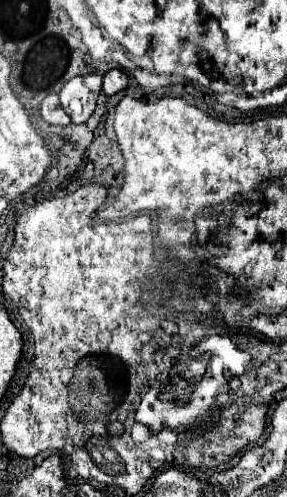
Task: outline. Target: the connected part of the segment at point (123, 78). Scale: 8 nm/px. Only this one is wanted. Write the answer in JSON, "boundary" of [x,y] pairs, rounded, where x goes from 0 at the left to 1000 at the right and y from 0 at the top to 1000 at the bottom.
{"boundary":[[[383,139],[383,143],[362,151],[362,171],[355,171],[355,179],[362,179],[369,191],[397,191],[397,187],[439,179],[439,171],[446,171],[446,151],[439,151],[425,139]]]}

